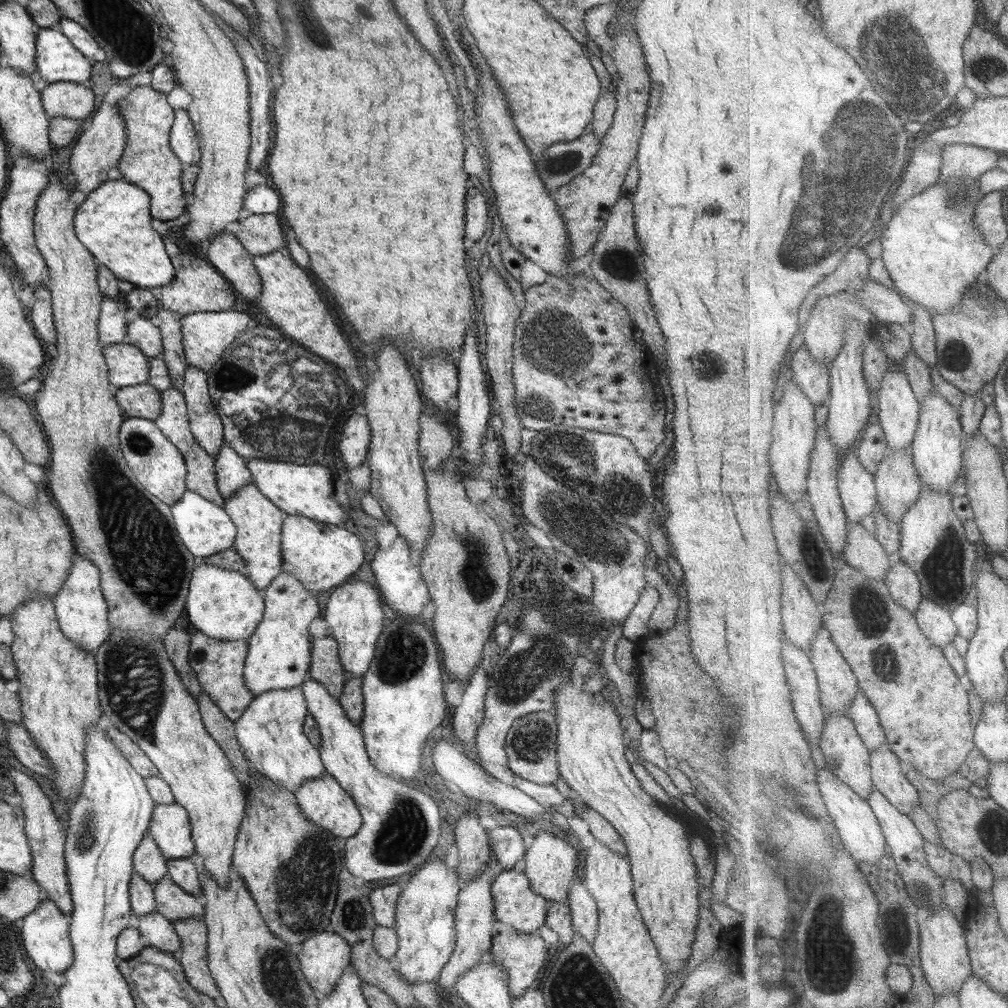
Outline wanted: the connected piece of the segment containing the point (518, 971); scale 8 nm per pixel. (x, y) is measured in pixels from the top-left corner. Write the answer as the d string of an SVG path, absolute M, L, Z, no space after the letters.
M510 930L494 936L487 956L507 971L510 995L516 998L531 986L538 985L538 974L548 958L548 944L538 933Z

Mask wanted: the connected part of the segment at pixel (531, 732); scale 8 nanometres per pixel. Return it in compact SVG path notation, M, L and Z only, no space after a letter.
M548 711L534 712L514 720L505 738L505 752L515 776L546 786L554 785L561 778L557 766L556 726L554 714Z

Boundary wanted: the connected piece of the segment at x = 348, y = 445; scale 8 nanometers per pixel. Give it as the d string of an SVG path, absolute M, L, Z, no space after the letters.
M360 410L360 414L354 414L342 432L340 438L340 458L344 462L344 468L356 468L364 464L368 456L368 444L370 444L370 423L368 417Z

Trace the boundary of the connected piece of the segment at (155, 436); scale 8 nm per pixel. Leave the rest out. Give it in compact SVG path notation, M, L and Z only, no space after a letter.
M127 417L120 426L119 443L124 459L144 490L170 506L182 498L187 489L184 457L153 420Z

